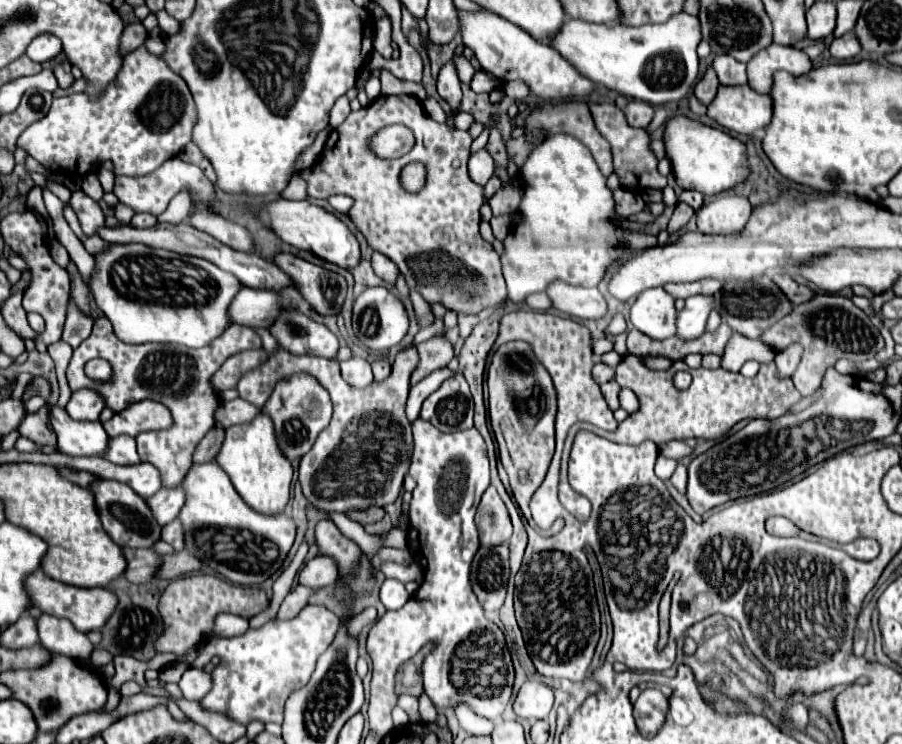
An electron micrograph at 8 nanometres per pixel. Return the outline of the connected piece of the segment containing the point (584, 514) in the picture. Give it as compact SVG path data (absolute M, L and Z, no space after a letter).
M570 428L568 432L568 438L566 438L566 444L564 444L564 454L562 454L562 462L560 462L560 486L558 486L558 498L562 502L562 506L574 516L578 518L580 522L586 522L590 518L591 507L587 498L584 498L582 494L574 492L568 484L568 478L566 478L566 462L568 462L568 454L570 454L570 446L572 446L572 440L576 436L576 428Z

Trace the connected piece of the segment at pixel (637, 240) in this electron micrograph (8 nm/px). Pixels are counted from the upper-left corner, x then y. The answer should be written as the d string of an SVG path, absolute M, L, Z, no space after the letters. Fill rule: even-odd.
M556 134L536 146L522 166L522 178L526 182L526 190L522 196L520 212L524 214L524 222L514 228L506 236L504 254L502 254L502 270L504 280L508 286L508 298L512 302L524 302L528 294L544 292L546 286L554 280L564 280L572 286L592 288L598 286L606 268L622 256L616 248L630 248L630 250L644 250L656 244L654 236L640 234L640 232L624 232L616 226L614 218L614 198L612 190L606 188L606 178L600 174L590 150L568 134Z

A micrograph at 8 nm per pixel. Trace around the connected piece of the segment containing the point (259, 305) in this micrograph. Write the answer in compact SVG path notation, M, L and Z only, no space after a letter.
M242 288L228 306L230 324L246 324L250 328L268 328L282 310L282 298L278 294Z

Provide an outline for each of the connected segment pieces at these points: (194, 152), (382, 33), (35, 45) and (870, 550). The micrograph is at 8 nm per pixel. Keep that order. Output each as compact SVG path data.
M190 142L180 154L178 154L184 162L188 162L188 164L196 164L198 168L202 168L202 172L206 174L206 178L210 180L210 182L216 182L216 174L214 174L214 168L212 168L212 164L202 156L202 152Z
M388 16L378 18L372 26L373 49L380 52L386 59L392 58L392 24Z
M36 36L32 40L32 44L28 46L28 50L26 50L26 54L36 62L52 60L60 52L62 52L62 44L56 36Z
M858 538L858 540L850 542L850 544L836 544L836 542L830 542L830 546L844 550L846 554L854 556L856 560L872 560L872 558L876 558L878 552L880 552L878 542L876 542L876 540L870 540L870 538Z

